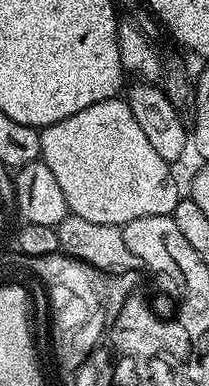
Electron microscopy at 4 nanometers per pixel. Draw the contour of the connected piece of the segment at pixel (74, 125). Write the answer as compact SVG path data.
M120 96L107 99L103 103L91 103L91 107L83 107L83 111L75 111L75 115L67 115L67 119L59 119L59 123L51 123L40 130L41 134L41 155L40 160L51 167L51 172L55 175L55 180L59 182L59 187L63 191L63 199L67 199L67 207L72 216L79 219L88 219L90 223L111 223L112 225L126 225L131 223L131 219L143 219L151 215L163 215L168 217L173 214L179 194L177 194L177 181L173 178L170 162L163 159L163 155L155 152L155 147L151 147L151 142L147 140L147 135L143 135L135 115L131 115L131 107L128 100Z

